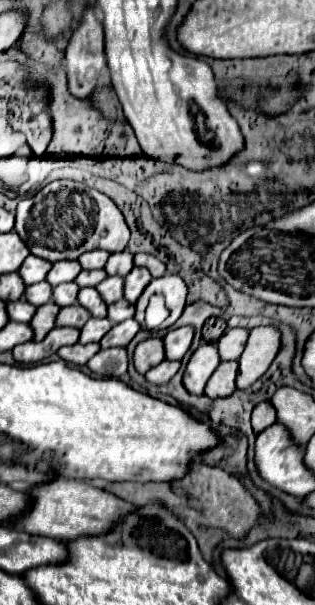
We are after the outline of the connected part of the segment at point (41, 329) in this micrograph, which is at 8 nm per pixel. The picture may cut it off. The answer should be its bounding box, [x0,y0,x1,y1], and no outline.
[31,300,61,342]

